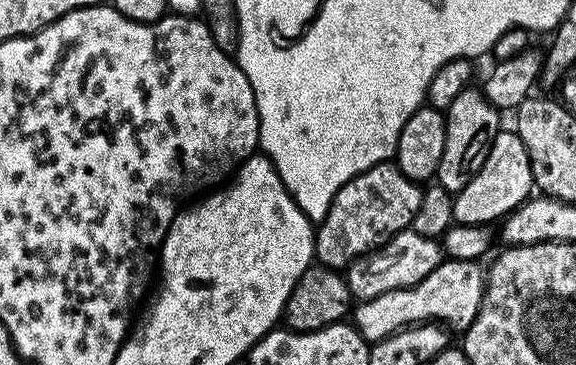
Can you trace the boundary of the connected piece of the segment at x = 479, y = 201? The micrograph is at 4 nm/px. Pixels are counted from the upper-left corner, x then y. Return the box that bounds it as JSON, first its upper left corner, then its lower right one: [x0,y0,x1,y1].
[454,131,534,226]

